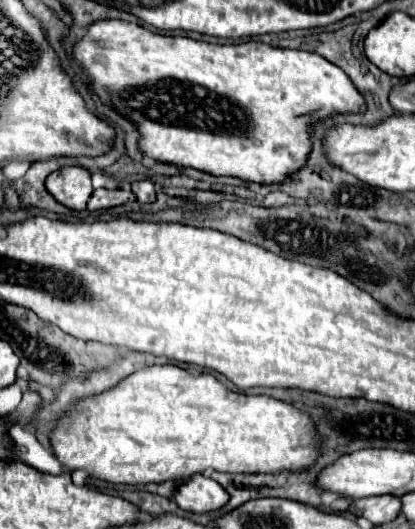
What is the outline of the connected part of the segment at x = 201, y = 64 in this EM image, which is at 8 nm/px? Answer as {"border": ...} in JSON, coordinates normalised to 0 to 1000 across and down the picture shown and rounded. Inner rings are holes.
{"border":[[[243,38],[229,42],[210,53],[210,64],[181,83],[176,106],[186,113],[190,125],[200,125],[224,159],[229,159],[229,174],[239,178],[239,185],[277,204],[287,216],[296,216],[301,223],[320,227],[345,261],[335,268],[340,284],[349,295],[378,302],[378,306],[402,306],[402,310],[422,310],[422,314],[441,314],[441,318],[470,318],[513,333],[561,333],[561,336],[581,336],[590,344],[619,344],[619,348],[677,348],[692,336],[706,336],[745,302],[749,291],[749,238],[769,227],[788,227],[798,219],[812,216],[851,216],[851,212],[880,212],[880,185],[875,178],[851,163],[851,155],[841,151],[841,144],[812,129],[807,121],[798,121],[793,113],[773,110],[769,102],[754,98],[735,98],[735,95],[696,95],[696,91],[653,91],[634,79],[590,79],[590,83],[504,83],[504,79],[480,79],[480,76],[460,76],[446,68],[393,68],[393,64],[373,64],[335,45],[316,45],[316,42],[296,42],[296,38]]]}

